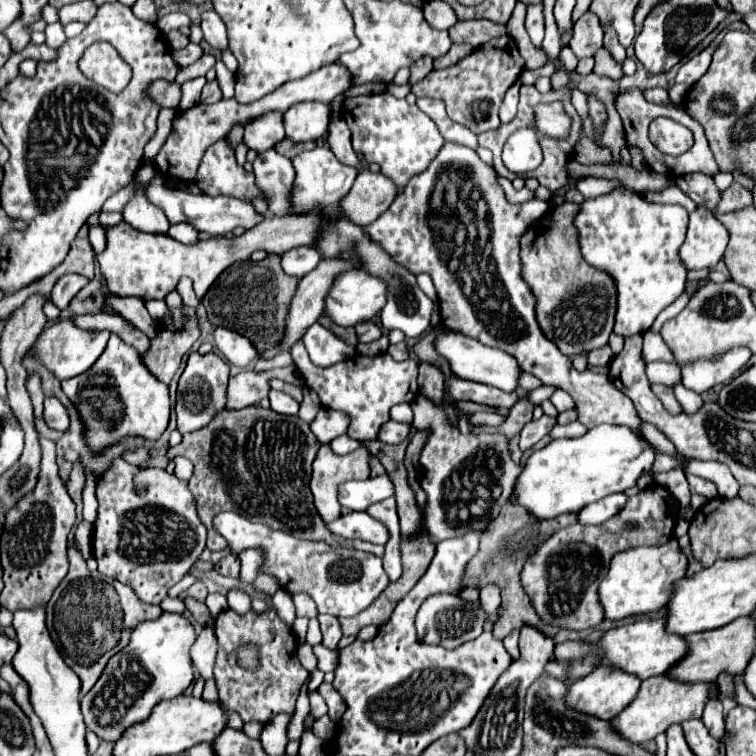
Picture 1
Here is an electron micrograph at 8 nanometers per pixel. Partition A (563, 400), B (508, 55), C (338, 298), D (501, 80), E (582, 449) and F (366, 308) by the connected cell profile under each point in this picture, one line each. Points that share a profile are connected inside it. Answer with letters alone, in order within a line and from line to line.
A
B D
C F
E

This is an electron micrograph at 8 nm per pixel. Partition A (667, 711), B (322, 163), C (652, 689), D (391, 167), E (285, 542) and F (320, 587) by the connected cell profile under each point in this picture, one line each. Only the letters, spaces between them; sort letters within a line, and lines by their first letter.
A C
B
D
E F

